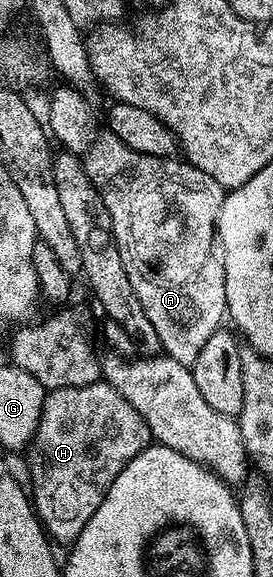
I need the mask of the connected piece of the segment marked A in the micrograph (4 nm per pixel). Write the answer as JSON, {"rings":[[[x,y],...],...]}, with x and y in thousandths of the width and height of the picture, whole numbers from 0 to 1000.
{"rings":[[[403,227],[366,229],[319,256],[319,263],[300,267],[297,277],[311,289],[311,303],[326,303],[341,324],[355,324],[370,345],[385,345],[385,359],[399,359],[399,380],[414,386],[414,407],[443,435],[443,456],[458,456],[458,477],[473,477],[473,490],[487,490],[487,504],[502,504],[502,518],[516,518],[516,539],[531,539],[546,560],[560,560],[560,574],[575,574],[575,588],[590,588],[593,610],[608,617],[648,622],[648,629],[700,634],[722,622],[722,615],[736,615],[736,601],[751,601],[766,581],[795,575],[835,548],[824,518],[824,463],[813,444],[795,442],[795,385],[817,357],[821,328],[802,322],[795,310],[766,310],[751,296],[689,286],[681,277],[516,269],[516,262],[487,262],[487,255],[458,255],[458,248],[443,248],[443,241],[429,241]]]}

